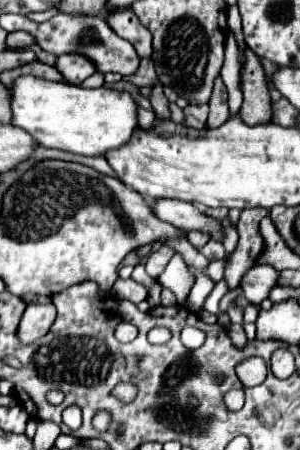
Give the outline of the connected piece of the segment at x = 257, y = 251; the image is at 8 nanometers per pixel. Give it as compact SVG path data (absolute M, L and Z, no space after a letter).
M244 209L238 219L238 245L236 249L226 255L226 269L224 269L224 281L230 291L240 287L240 279L244 277L244 271L248 267L254 267L258 257L264 251L264 239L260 235L260 219L266 217L266 209Z

